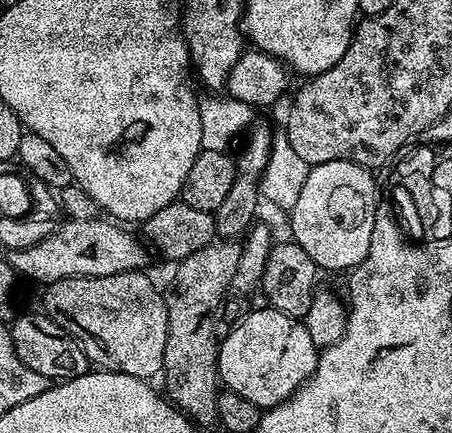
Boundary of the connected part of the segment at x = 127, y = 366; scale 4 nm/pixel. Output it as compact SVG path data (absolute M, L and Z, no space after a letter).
M143 270L124 271L121 275L91 275L77 279L60 279L43 288L43 314L49 315L66 333L70 333L82 345L89 364L106 371L121 371L130 377L155 380L164 370L166 353L166 329L168 310L164 295L144 276Z

